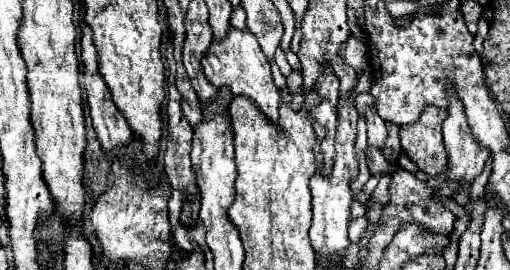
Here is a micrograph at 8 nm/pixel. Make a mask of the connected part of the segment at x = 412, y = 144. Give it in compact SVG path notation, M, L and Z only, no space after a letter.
M427 107L427 111L423 111L423 115L415 123L403 125L401 133L399 133L401 135L401 149L405 153L409 153L409 157L427 175L441 175L443 167L447 167L447 153L443 147L443 133L441 133L441 125L445 119L447 119L447 111L437 109L437 107Z

